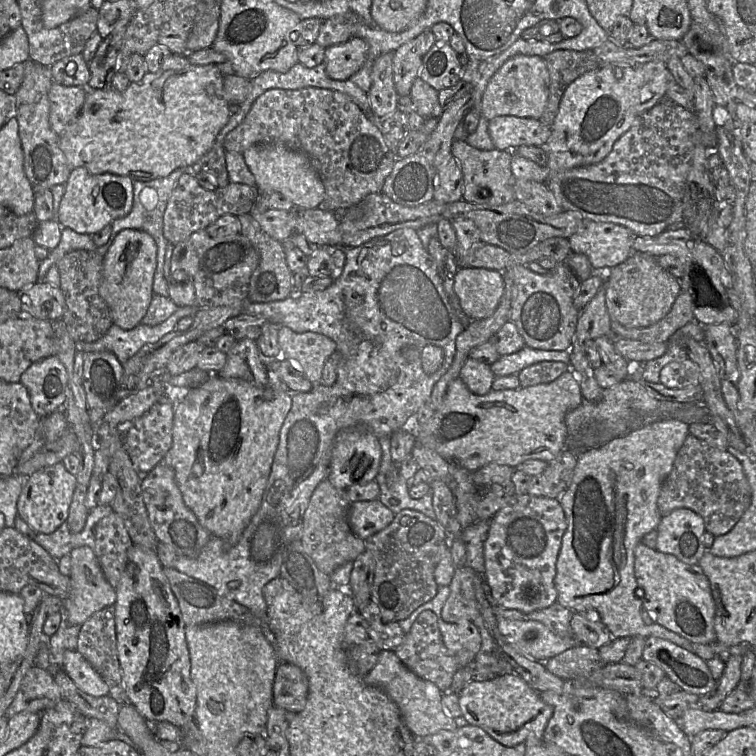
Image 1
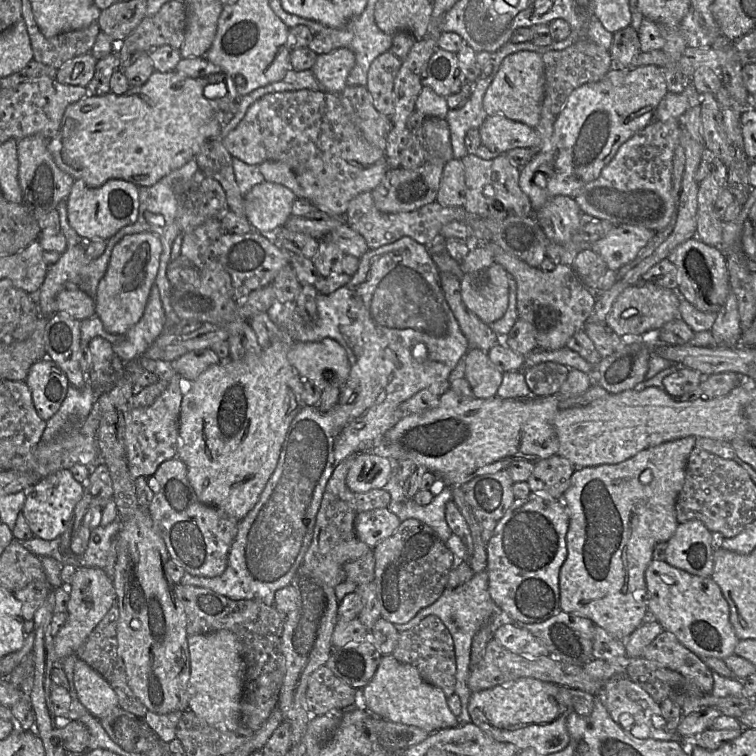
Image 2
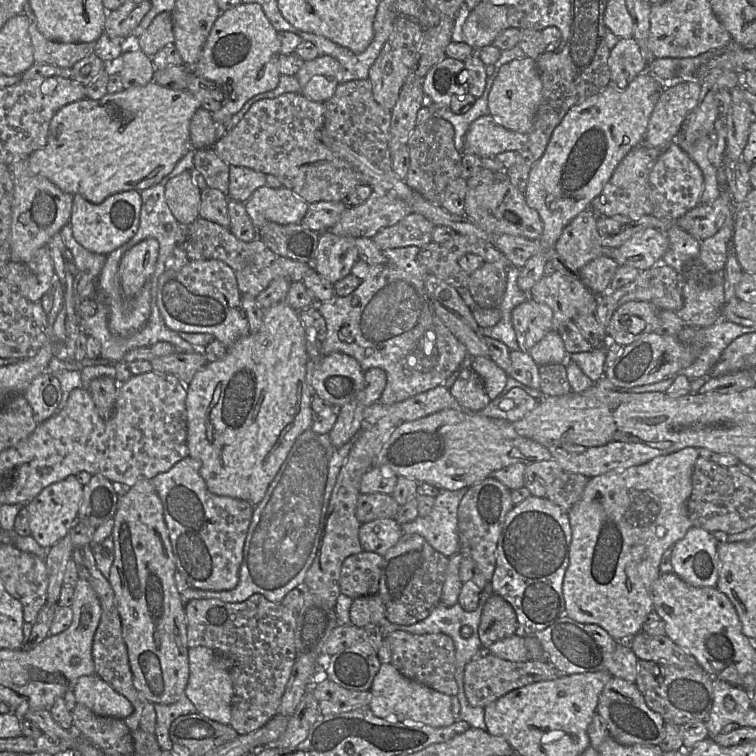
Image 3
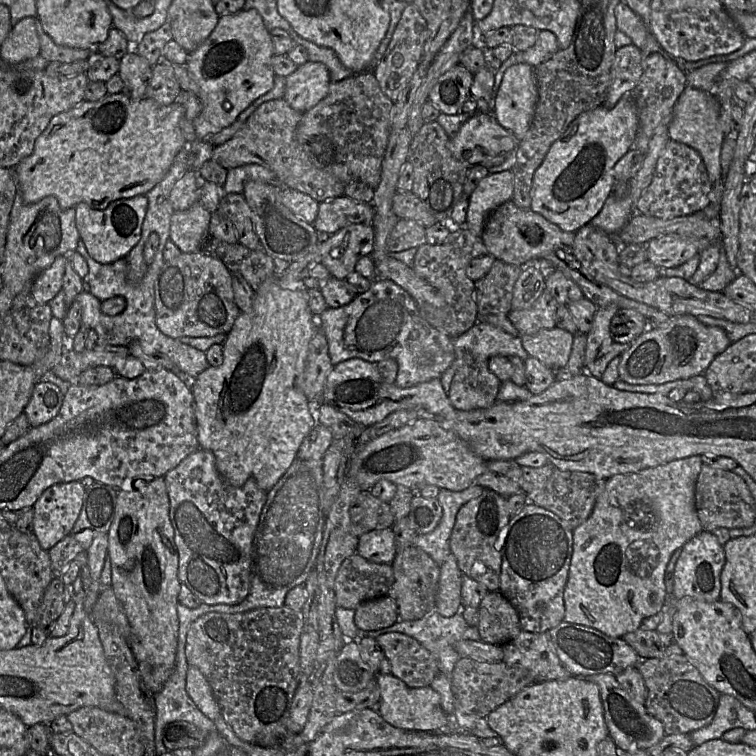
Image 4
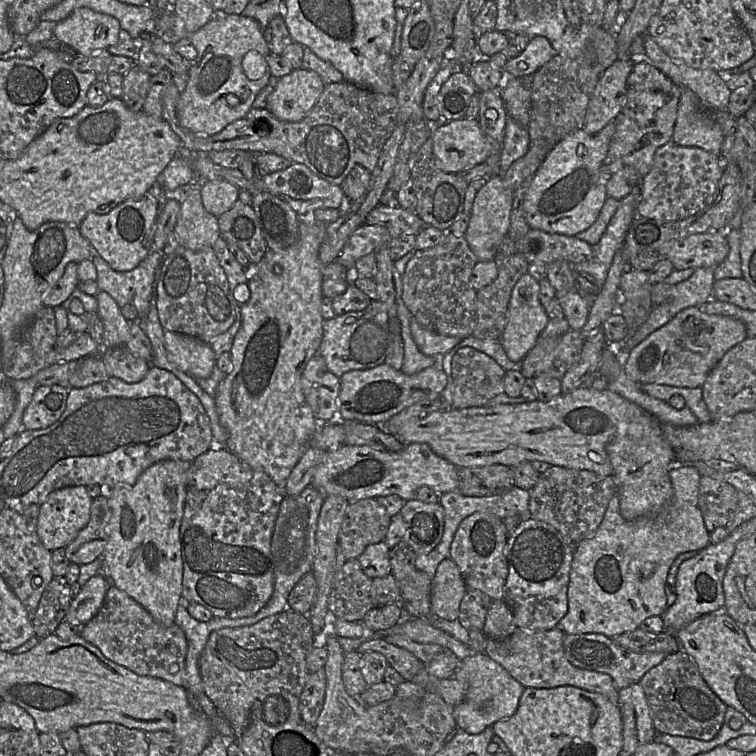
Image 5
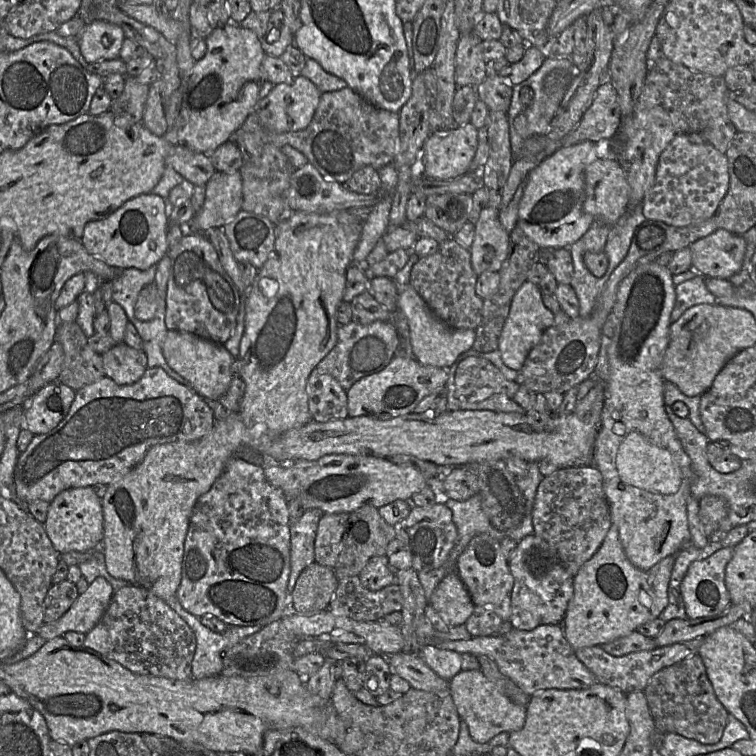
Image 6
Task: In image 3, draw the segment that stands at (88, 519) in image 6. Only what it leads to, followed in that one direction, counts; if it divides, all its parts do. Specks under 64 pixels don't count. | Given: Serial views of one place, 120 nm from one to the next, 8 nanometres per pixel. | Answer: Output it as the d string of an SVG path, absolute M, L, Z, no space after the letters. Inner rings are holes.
M70 475L64 480L45 487L26 508L29 513L31 536L36 542L48 550L63 539L78 521L78 512L83 496L83 486L76 475Z

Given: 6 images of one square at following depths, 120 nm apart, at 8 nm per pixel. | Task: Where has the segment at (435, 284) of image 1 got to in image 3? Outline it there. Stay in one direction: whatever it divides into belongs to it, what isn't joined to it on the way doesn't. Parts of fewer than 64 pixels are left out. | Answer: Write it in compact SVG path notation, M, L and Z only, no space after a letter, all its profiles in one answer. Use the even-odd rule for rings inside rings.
M417 246L383 250L386 263L370 266L366 278L351 294L344 297L335 296L328 302L317 303L327 328L321 347L322 356L340 352L357 360L364 372L371 368L383 369L387 382L378 402L385 405L404 401L441 385L468 356L466 347L434 313L425 287L428 271L417 261L419 250ZM426 352L432 360L430 369L420 366L415 358L421 359L421 355L424 356ZM311 428L305 430L302 434L298 436L296 441L294 442L291 450L289 451L285 461L281 465L279 471L277 472L275 478L269 485L264 498L260 501L260 503L254 507L254 512L252 516L252 520L248 529L248 533L245 539L244 549L243 549L243 560L239 569L239 582L237 586L232 590L224 590L224 591L208 591L208 590L200 590L194 587L185 590L181 595L181 601L185 606L192 599L202 599L202 598L215 598L219 599L223 602L227 603L240 603L247 600L254 594L261 594L270 602L281 604L284 596L294 589L295 587L301 587L304 585L304 580L306 577L307 570L311 566L313 559L316 555L317 545L319 541L323 542L324 538L324 528L325 528L325 513L328 508L330 496L335 485L338 473L344 464L353 442L348 442L343 446L336 448L332 445L328 434L318 434L314 432Z

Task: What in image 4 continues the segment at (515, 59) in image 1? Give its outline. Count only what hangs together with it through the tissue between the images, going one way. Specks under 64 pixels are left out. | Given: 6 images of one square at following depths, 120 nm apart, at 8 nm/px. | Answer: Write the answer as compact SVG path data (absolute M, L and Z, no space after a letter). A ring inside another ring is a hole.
M526 63L514 64L504 73L492 114L502 127L521 140L530 129L537 98L535 68Z

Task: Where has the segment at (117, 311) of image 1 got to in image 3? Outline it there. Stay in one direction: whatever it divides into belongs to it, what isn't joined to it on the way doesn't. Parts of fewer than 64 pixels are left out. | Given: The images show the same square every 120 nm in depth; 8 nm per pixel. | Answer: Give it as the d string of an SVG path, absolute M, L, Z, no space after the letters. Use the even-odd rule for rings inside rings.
M149 238L139 242L122 256L119 276L122 292L126 298L133 298L150 280L158 254L158 240Z

